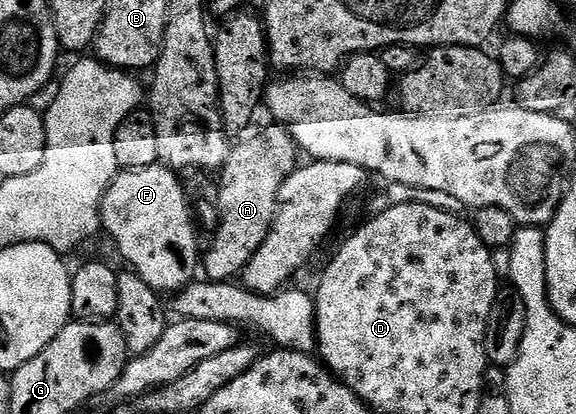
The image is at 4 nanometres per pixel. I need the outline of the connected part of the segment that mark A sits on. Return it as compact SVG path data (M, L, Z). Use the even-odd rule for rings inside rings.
M269 125L262 135L249 139L232 148L225 166L220 168L218 201L215 211L221 214L217 232L209 252L203 255L203 275L214 283L236 280L263 243L269 226L273 223L273 212L277 207L277 194L283 181L292 173L295 144L288 131L280 125Z

